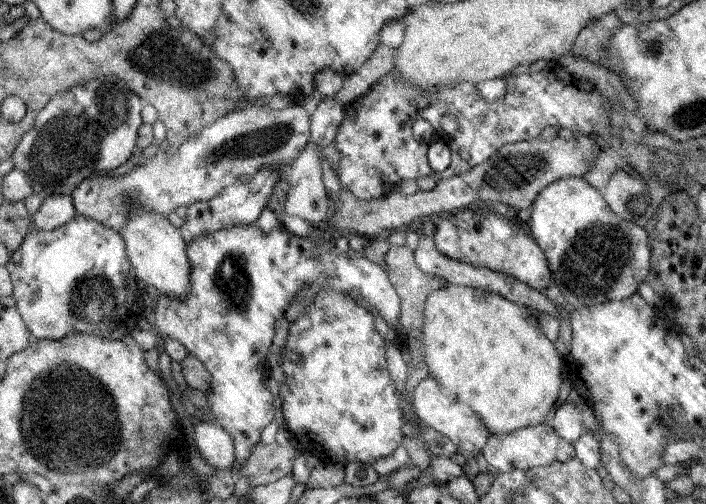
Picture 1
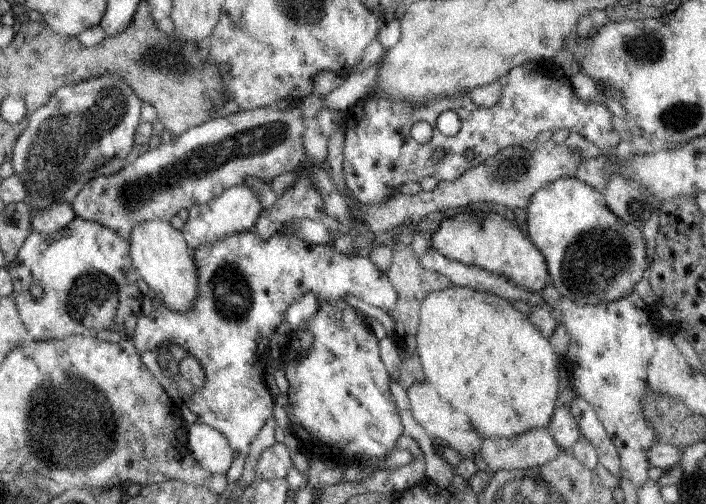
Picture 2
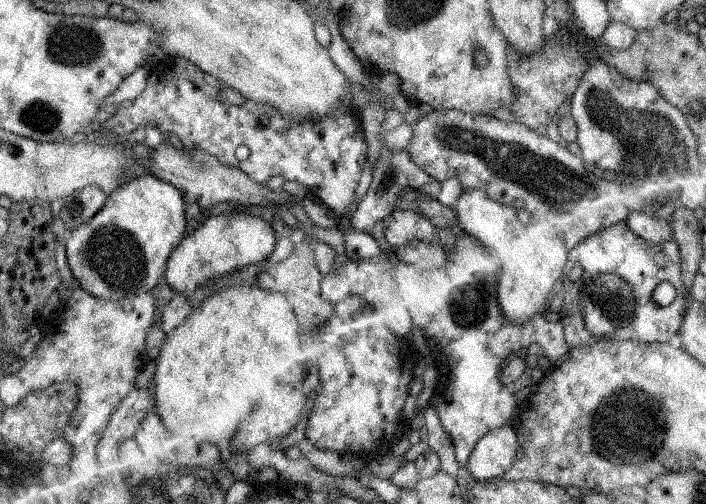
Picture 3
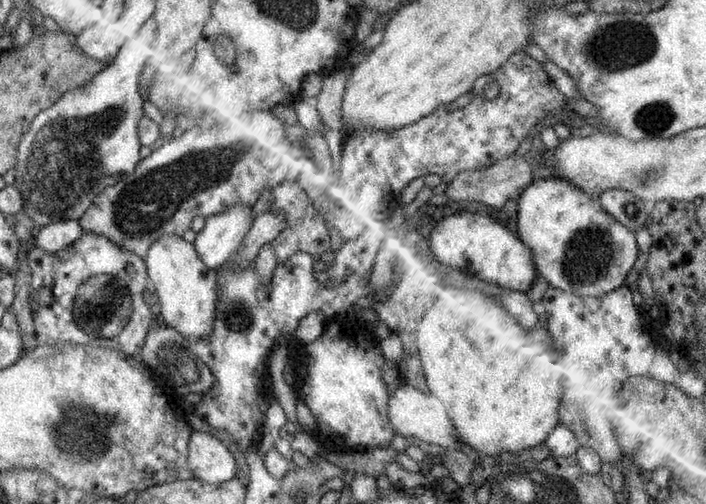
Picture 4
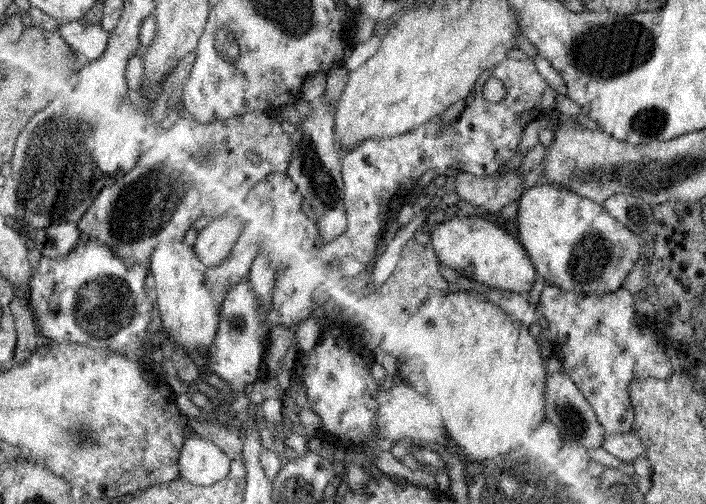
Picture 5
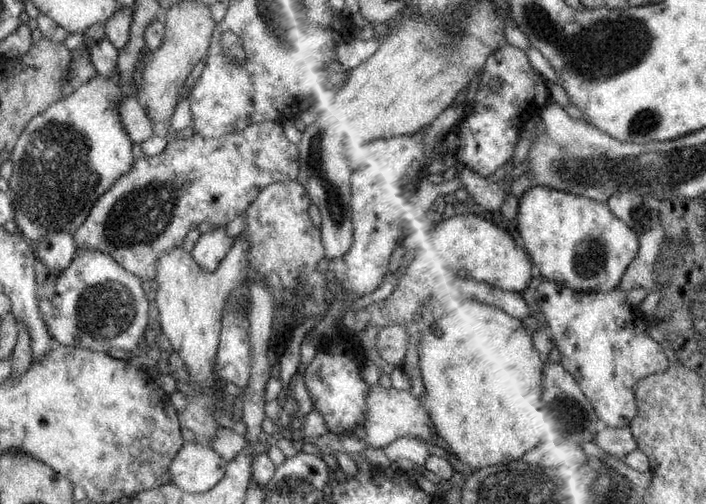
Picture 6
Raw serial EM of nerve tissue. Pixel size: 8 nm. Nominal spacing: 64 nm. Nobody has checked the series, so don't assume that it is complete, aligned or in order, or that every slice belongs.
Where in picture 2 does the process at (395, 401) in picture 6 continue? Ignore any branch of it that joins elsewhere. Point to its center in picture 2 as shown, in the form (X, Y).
(441, 421)

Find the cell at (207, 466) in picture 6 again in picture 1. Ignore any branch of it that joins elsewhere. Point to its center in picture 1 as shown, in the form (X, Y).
(216, 446)

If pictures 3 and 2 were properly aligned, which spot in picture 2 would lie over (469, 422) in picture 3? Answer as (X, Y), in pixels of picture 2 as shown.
(231, 420)

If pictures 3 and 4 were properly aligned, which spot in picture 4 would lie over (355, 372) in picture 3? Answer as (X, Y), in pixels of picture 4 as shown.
(352, 374)

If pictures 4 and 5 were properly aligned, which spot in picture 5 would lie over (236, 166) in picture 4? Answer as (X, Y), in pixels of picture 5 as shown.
(223, 160)

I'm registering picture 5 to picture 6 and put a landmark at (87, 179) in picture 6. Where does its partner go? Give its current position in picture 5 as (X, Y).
(88, 175)

